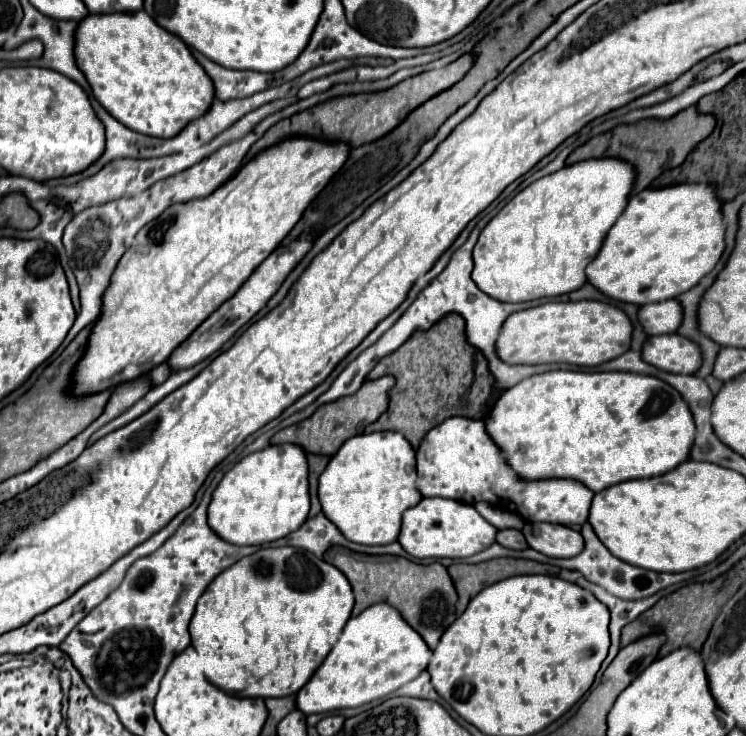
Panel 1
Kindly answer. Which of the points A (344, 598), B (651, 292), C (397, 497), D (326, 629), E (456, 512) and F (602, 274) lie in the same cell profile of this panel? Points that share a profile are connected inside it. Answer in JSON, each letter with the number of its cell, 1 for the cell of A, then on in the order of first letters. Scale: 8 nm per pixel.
{"A":1,"B":2,"C":3,"D":1,"E":4,"F":2}

